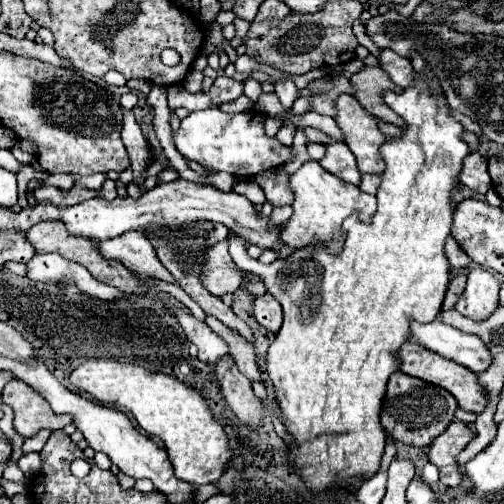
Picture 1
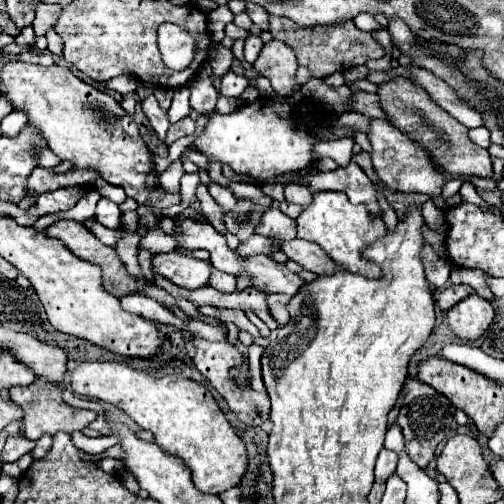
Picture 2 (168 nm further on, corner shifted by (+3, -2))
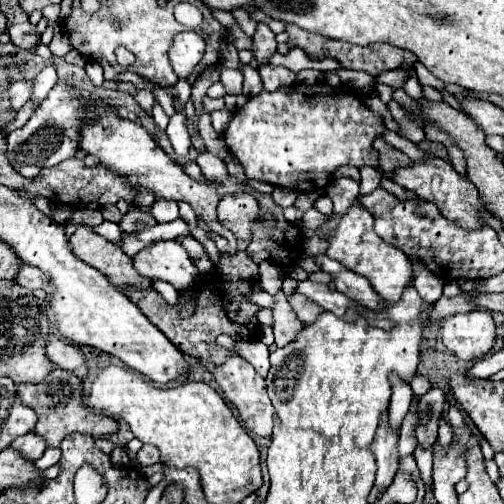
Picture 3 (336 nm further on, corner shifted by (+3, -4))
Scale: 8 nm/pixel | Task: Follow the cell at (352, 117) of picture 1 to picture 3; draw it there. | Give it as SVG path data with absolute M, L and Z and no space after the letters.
M427 156L421 162L411 162L409 166L401 166L397 170L393 170L391 180L397 182L399 186L403 186L405 190L415 192L421 200L437 204L439 212L449 220L455 220L459 226L463 226L463 228L483 226L483 220L479 216L479 210L483 208L483 204L479 200L477 188L467 178L461 178L447 160L437 158L437 156Z

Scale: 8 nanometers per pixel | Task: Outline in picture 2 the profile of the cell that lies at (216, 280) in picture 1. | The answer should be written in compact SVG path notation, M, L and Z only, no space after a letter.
M179 250L153 254L151 266L159 276L171 280L173 284L181 288L195 290L195 288L203 288L209 284L211 264L197 260L191 254L181 254Z

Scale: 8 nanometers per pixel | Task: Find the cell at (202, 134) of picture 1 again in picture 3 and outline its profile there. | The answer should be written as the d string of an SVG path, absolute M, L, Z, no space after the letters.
M321 82L315 86L297 84L291 90L263 90L259 96L249 98L247 104L235 112L223 138L249 178L265 174L265 178L257 180L309 192L309 186L327 186L331 172L339 166L351 164L359 168L365 164L377 168L373 140L381 136L381 132L379 114L373 114L351 92L341 92L341 88L331 88Z

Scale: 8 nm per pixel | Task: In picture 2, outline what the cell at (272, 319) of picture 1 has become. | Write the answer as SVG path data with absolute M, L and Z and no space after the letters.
M269 294L269 310L271 310L271 314L273 314L273 318L281 324L281 326L285 326L287 322L289 322L289 312L287 312L287 304L289 304L289 296L285 296L285 294Z

